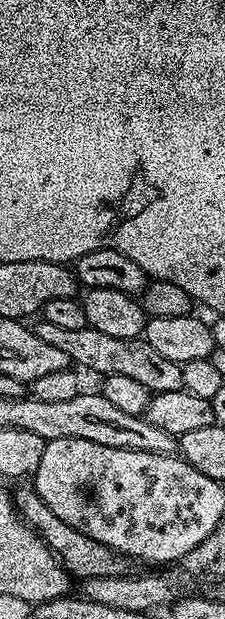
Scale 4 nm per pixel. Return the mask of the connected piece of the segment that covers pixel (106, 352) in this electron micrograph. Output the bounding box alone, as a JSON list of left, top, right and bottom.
[34,319,184,394]

